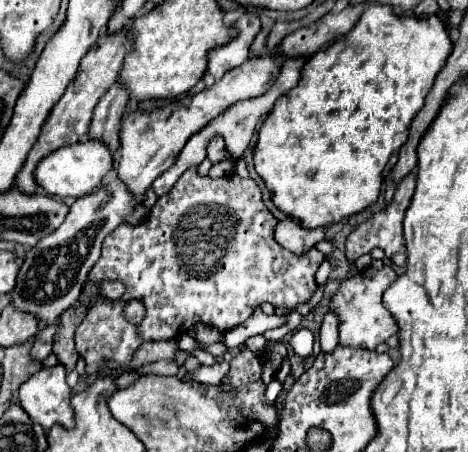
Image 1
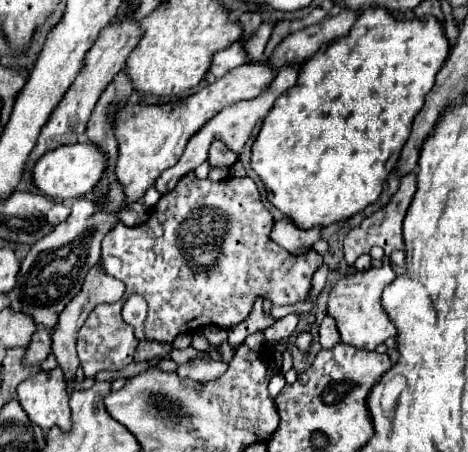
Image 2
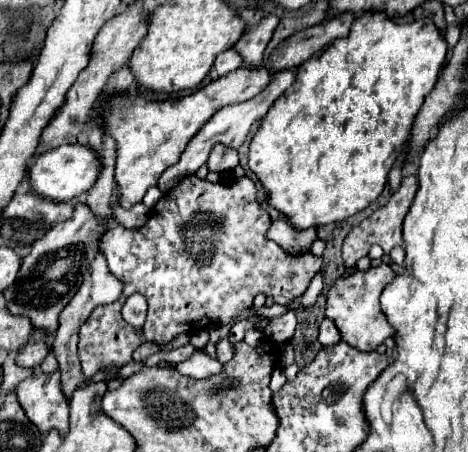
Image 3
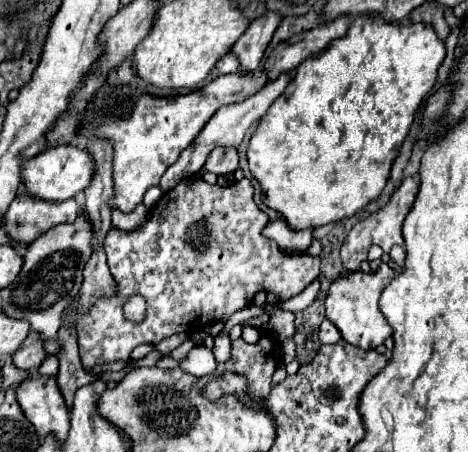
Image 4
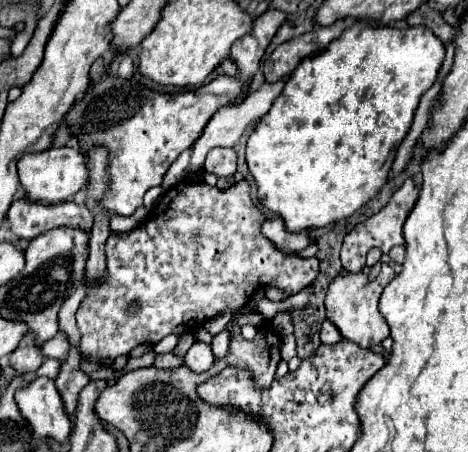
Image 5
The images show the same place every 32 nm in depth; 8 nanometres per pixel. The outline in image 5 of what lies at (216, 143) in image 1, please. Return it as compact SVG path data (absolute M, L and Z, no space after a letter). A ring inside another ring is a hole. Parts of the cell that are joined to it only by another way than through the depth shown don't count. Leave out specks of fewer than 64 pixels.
M212 148L204 162L206 172L216 176L234 176L236 174L236 152L232 148Z

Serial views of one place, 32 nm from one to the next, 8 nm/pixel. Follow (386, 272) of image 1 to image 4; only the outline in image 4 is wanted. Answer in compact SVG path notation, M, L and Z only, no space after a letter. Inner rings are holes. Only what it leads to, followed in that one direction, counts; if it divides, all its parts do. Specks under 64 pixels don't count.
M382 262L380 270L376 274L364 274L364 272L350 272L338 276L336 282L332 282L328 296L326 296L326 318L340 330L342 338L358 348L376 348L384 344L388 336L392 336L390 324L384 320L380 308L378 308L378 296L382 294L382 288L394 278L394 270Z

